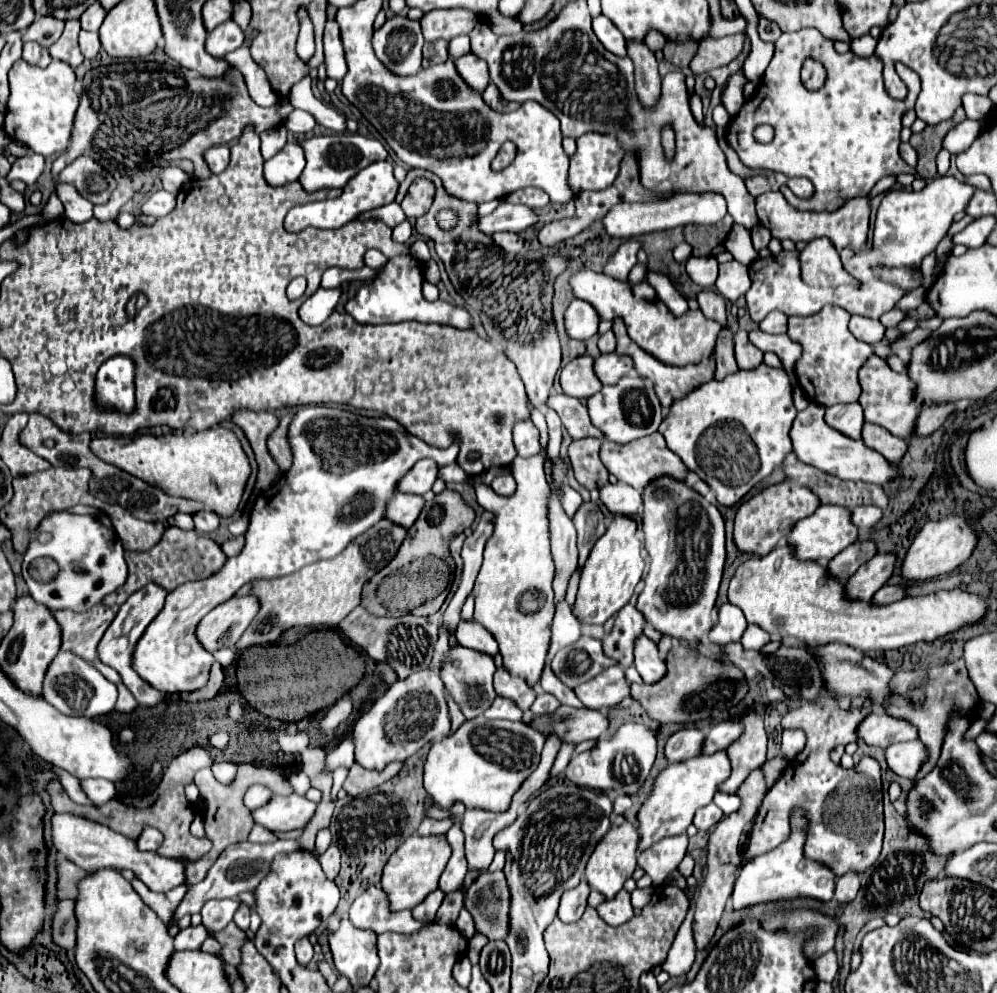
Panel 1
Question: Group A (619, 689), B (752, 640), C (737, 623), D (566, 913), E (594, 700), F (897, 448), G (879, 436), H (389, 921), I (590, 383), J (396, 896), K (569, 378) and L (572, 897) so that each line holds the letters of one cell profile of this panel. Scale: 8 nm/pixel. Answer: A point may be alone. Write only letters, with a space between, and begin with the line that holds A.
A E
B
C
D L
F G
H
I K
J

